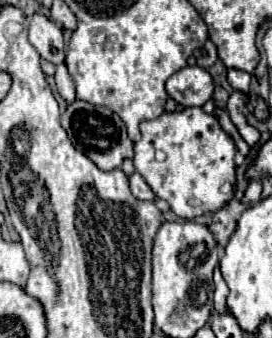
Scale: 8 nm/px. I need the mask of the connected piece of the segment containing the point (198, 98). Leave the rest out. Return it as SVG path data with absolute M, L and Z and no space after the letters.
M185 67L167 79L165 91L183 107L201 107L213 95L213 77L203 67Z

